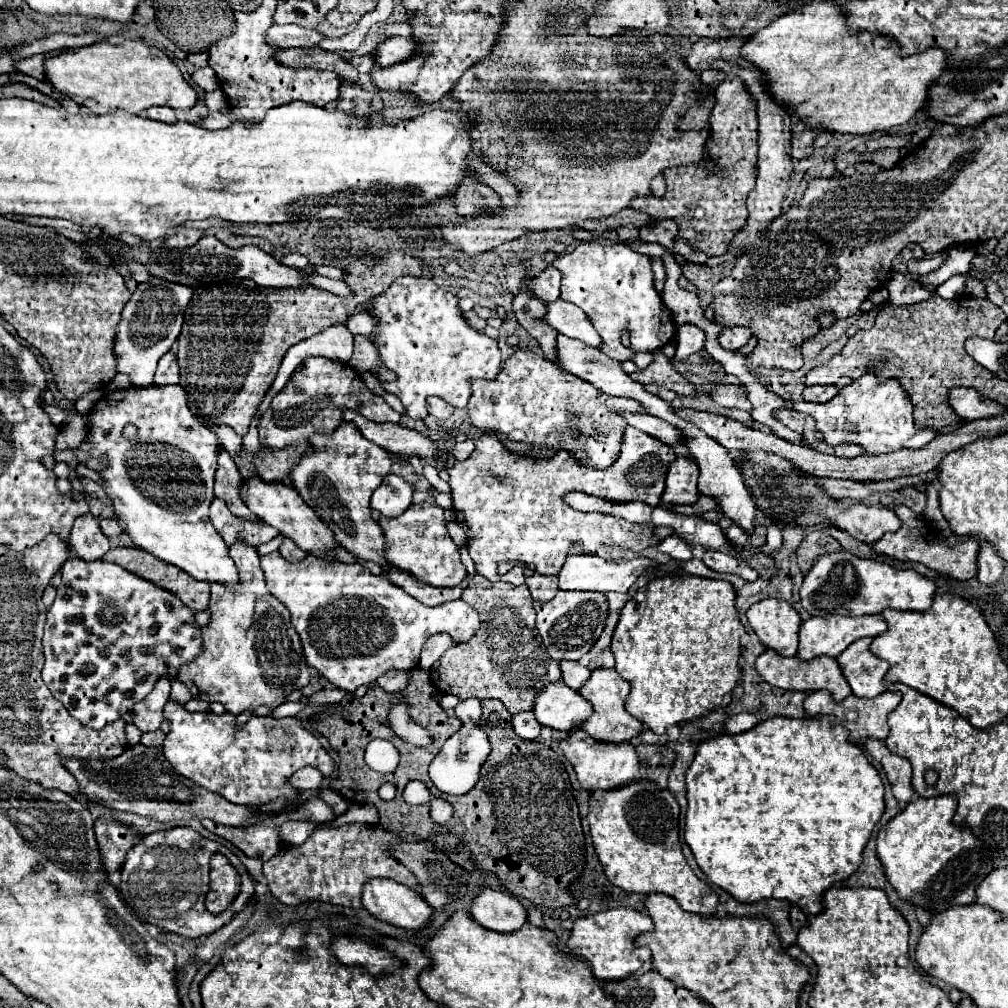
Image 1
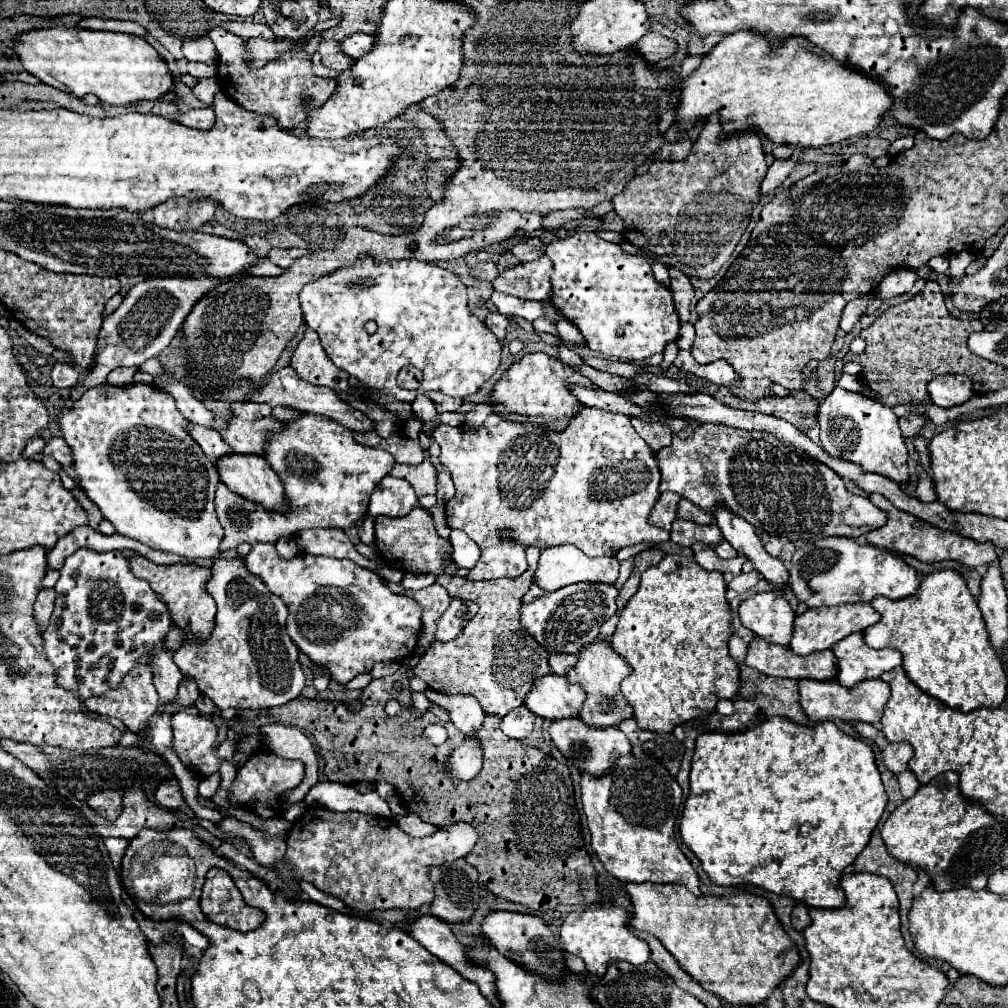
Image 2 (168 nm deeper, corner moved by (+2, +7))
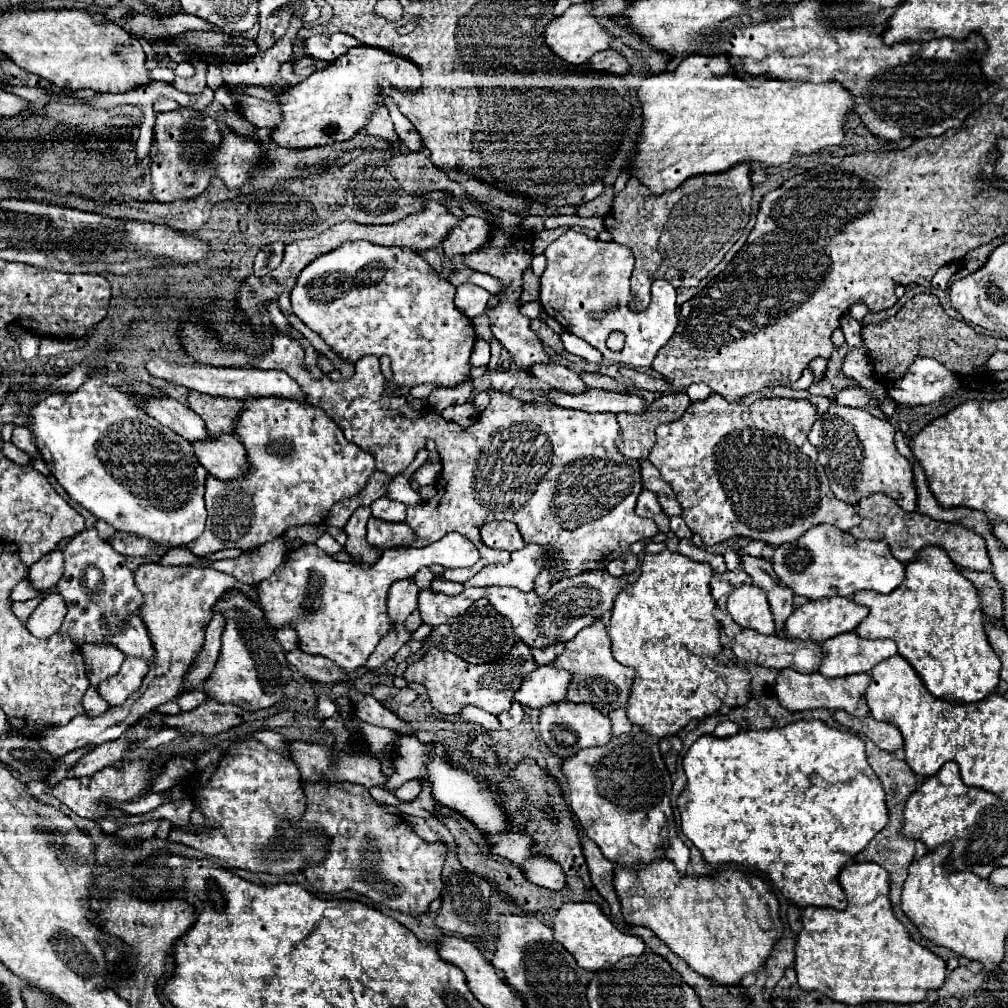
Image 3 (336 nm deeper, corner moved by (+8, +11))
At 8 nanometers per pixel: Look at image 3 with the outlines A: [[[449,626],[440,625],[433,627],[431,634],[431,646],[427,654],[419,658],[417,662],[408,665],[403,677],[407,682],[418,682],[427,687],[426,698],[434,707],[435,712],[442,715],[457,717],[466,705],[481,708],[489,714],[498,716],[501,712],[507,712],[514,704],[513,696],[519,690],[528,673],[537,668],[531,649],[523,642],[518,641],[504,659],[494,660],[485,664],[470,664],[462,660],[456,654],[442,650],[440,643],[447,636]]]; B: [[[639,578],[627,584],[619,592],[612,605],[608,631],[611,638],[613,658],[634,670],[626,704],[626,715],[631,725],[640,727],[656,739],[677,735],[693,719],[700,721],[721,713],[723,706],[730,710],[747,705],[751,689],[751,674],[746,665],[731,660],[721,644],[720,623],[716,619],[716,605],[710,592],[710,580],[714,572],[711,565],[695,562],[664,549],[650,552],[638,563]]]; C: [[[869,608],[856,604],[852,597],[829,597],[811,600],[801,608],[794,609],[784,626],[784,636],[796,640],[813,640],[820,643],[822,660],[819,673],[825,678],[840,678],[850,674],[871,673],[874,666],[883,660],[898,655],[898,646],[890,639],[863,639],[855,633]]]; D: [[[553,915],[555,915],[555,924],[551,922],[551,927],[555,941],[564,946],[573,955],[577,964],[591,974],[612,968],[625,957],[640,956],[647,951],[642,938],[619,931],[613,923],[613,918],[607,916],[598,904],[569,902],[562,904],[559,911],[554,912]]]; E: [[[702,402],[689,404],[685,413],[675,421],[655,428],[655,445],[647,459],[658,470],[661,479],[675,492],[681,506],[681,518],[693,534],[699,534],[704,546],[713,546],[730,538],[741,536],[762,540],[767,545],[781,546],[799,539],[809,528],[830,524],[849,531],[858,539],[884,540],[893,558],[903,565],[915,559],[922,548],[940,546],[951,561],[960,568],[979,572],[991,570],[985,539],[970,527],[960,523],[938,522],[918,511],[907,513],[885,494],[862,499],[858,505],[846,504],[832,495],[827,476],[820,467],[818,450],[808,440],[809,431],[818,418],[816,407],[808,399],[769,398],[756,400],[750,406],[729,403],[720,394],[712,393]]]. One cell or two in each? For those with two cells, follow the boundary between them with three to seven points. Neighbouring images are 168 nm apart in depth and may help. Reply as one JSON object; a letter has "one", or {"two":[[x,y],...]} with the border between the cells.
{"A":"one","B":"one","C":{"two":[[854,631],[839,633],[820,643]]},"D":"one","E":{"two":[[856,506],[855,511],[860,521],[847,530]]}}

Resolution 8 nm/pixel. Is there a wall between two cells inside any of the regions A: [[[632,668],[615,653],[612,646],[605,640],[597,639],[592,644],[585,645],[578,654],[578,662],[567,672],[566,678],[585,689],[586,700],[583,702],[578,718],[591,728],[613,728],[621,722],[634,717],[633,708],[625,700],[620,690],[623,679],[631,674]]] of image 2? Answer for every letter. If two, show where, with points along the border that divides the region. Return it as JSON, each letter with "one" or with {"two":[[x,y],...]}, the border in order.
{"A":"one"}

